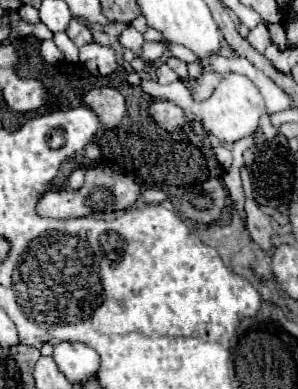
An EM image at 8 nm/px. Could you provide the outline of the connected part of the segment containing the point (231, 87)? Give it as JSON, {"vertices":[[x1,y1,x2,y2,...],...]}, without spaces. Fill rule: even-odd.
{"vertices":[[230,73,220,81,216,91,206,101,200,101,200,103,188,101,182,107,190,113,192,121,194,119,202,121,204,129,208,133,212,133,214,137,218,137,222,143,236,143,238,139,250,135,256,129,258,119,264,111,264,99,262,99,260,91,256,89,256,85,248,77]]}

